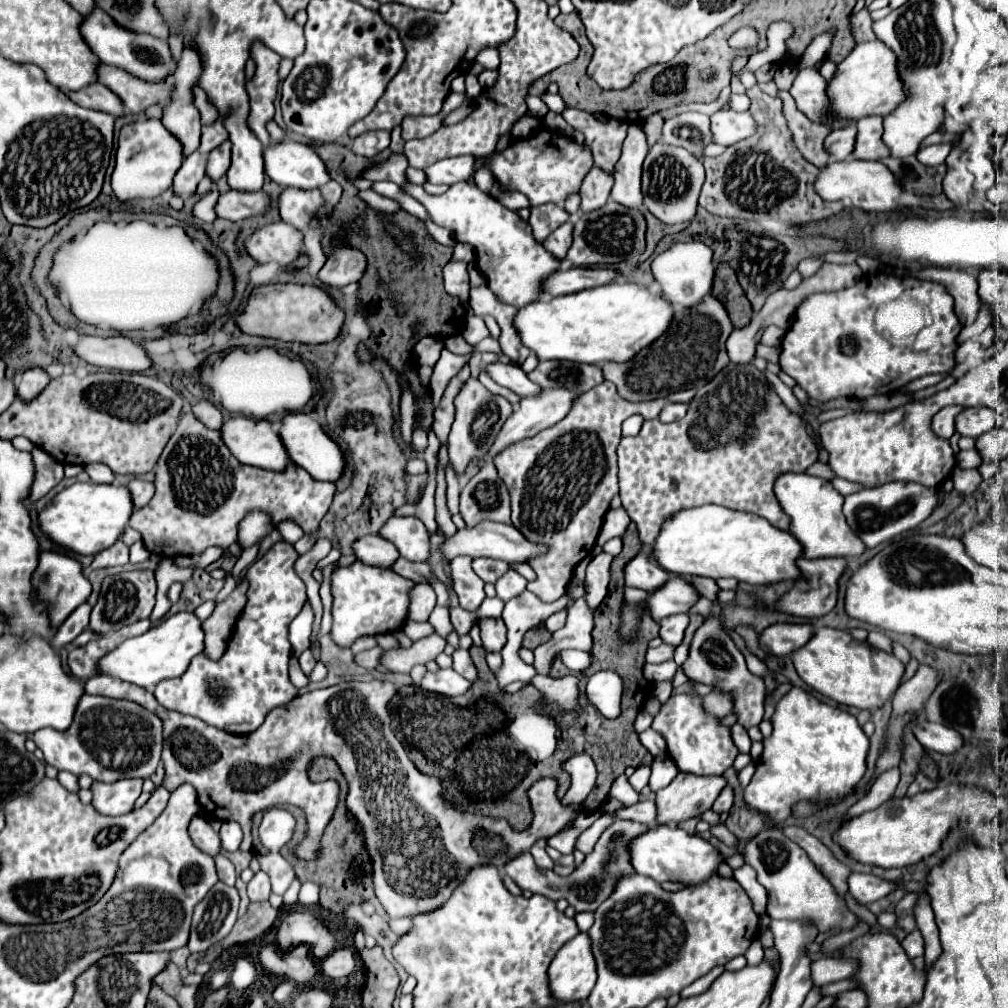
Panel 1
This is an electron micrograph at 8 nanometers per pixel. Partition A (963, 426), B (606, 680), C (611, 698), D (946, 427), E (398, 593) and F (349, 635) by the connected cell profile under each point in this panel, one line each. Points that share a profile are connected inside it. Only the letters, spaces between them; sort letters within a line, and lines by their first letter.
A
B C
D
E F

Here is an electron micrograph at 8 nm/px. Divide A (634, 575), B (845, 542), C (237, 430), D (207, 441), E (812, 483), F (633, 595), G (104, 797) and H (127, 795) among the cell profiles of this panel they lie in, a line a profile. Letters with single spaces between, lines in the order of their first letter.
A
B E
C
D
F
G H

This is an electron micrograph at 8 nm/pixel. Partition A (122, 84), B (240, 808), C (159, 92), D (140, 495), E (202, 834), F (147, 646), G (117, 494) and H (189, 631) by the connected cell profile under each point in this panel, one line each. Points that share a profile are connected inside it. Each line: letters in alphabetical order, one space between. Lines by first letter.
A C
B
D
E
F H
G

